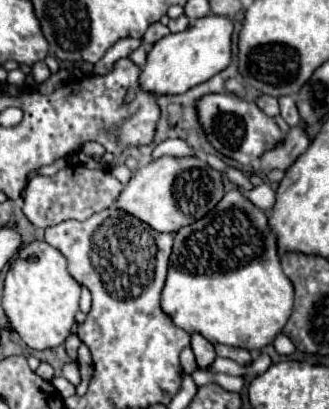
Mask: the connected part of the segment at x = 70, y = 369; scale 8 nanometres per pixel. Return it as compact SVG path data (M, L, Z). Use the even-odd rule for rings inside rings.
M70 360L68 364L64 364L64 368L62 368L62 376L64 378L68 378L74 386L78 386L80 384L80 372L78 372L78 362L74 362L74 360Z

